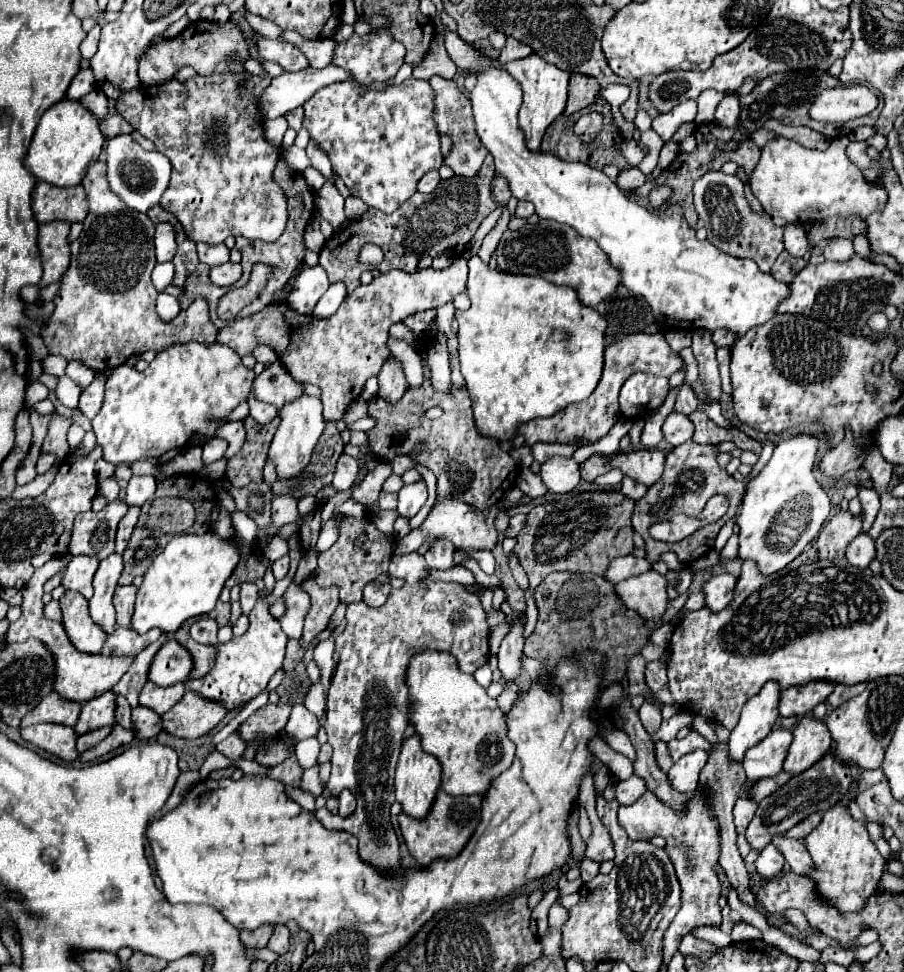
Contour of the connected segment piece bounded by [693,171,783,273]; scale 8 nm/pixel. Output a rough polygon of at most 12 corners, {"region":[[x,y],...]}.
{"region":[[705,173],[693,197],[707,241],[771,271],[783,229],[751,211],[737,175]]}

